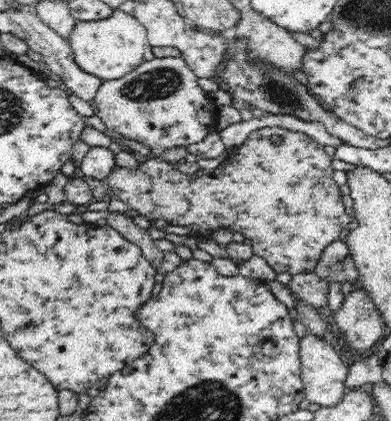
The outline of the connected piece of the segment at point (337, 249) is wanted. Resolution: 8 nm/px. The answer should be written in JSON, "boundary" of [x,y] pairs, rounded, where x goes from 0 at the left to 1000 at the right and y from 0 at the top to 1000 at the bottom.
{"boundary":[[[857,570],[847,582],[831,587],[801,648],[821,656],[839,672],[870,670],[872,675],[908,665],[921,656],[885,582],[867,570]]]}

